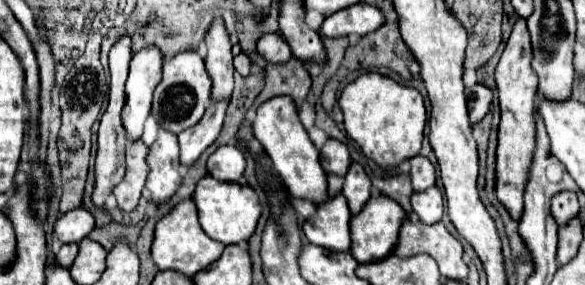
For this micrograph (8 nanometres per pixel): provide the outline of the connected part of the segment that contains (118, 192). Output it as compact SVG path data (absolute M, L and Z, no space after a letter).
M139 140L133 144L127 144L127 172L123 182L119 182L113 190L117 204L121 210L135 210L141 190L145 186L145 178L147 178L147 166L145 166L145 154L147 154L147 146Z

